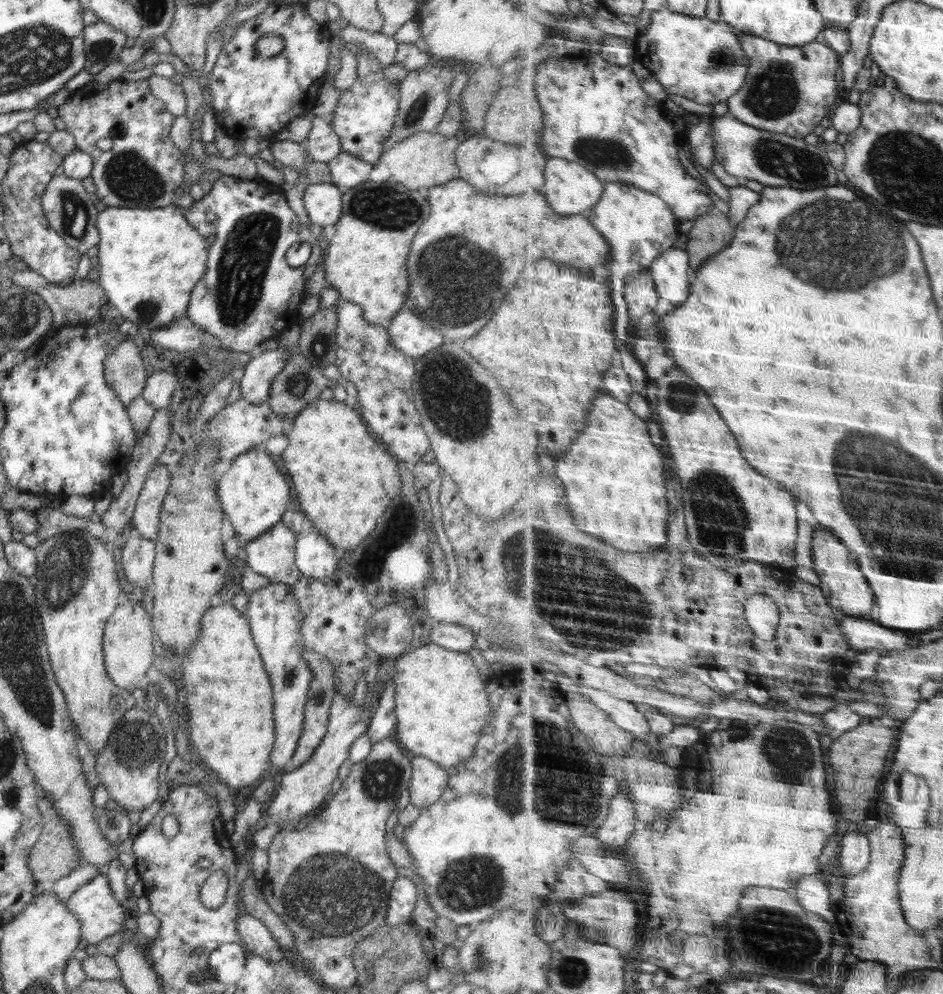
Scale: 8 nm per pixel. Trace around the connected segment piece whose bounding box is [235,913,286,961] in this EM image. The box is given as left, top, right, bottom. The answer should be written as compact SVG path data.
M242 913L235 921L244 948L267 961L286 959L281 946L261 920Z

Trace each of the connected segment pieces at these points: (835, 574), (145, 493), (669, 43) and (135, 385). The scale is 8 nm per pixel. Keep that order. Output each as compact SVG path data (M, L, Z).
M822 524L816 526L813 541L817 574L822 581L828 583L831 594L841 601L840 610L848 612L848 616L851 617L867 617L877 604L877 596L869 578L862 572L859 560L850 551L849 545Z
M156 465L148 473L144 486L140 491L138 500L135 504L131 524L139 532L139 536L144 537L146 540L156 540L160 528L160 511L164 498L166 498L168 489L170 488L171 473L170 468L173 467L166 465Z
M668 4L664 5L660 10L653 11L652 24L648 27L648 30L639 38L636 42L637 47L637 60L647 67L652 75L664 86L667 93L669 94L680 94L681 96L691 99L696 103L702 105L715 106L720 103L728 103L730 98L733 98L744 88L746 80L750 78L750 59L747 57L746 51L742 46L742 41L740 40L738 30L732 25L728 24L726 21L721 20L716 22L710 17L698 17L690 16L687 14L682 14L681 12L674 12Z
M128 338L106 355L103 370L106 382L126 407L143 394L148 376L142 365L143 356L144 353Z

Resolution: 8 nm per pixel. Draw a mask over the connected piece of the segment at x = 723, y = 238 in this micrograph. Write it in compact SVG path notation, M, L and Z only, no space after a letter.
M720 213L698 217L691 232L687 250L691 254L690 274L692 282L705 262L719 252L725 251L736 238L737 227L729 216Z

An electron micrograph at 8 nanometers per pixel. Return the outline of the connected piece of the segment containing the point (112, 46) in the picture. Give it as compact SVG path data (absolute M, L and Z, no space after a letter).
M102 21L86 25L83 30L84 54L94 69L119 56L127 34Z

